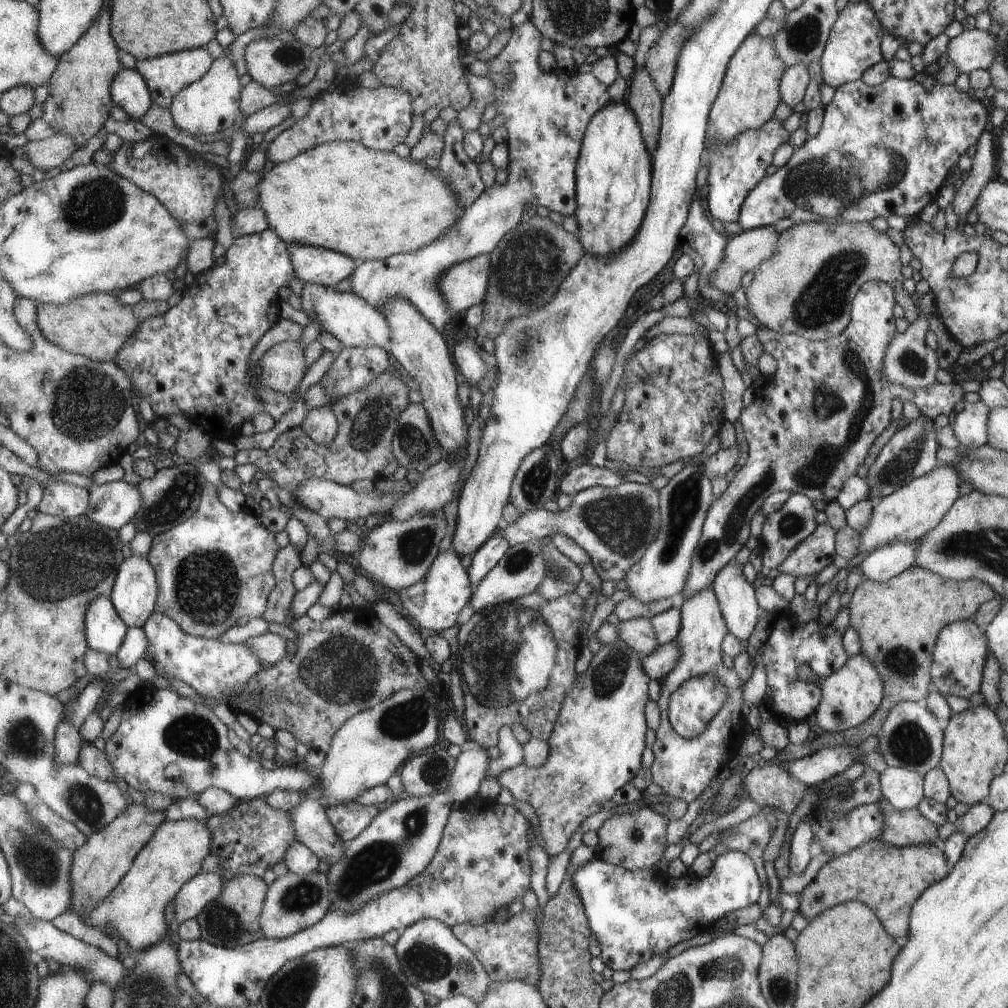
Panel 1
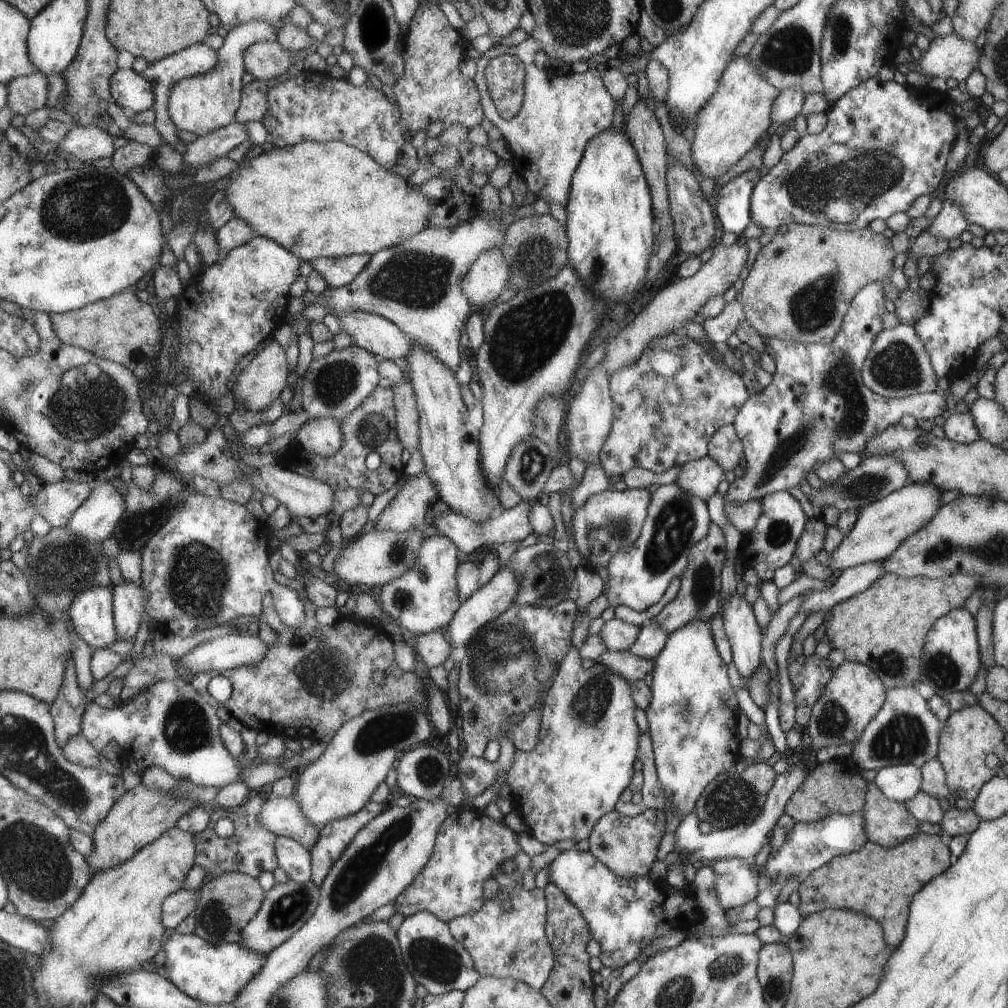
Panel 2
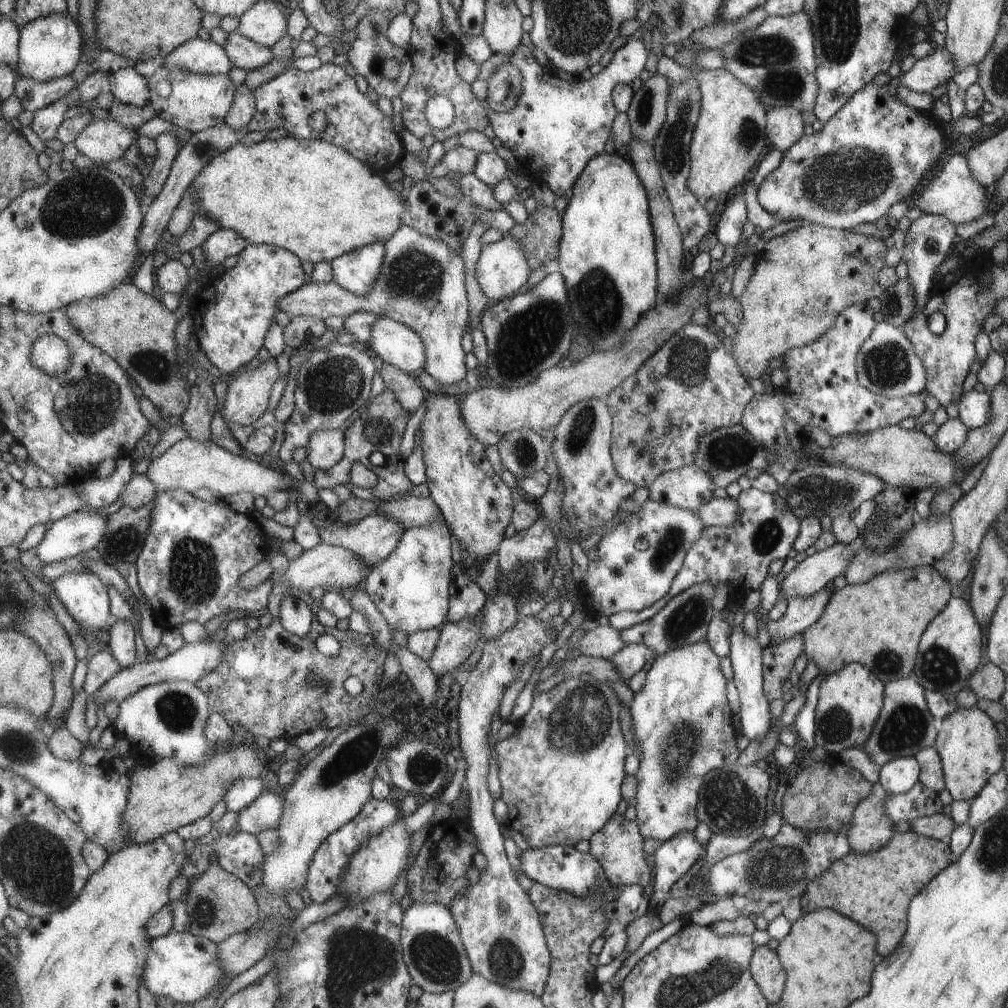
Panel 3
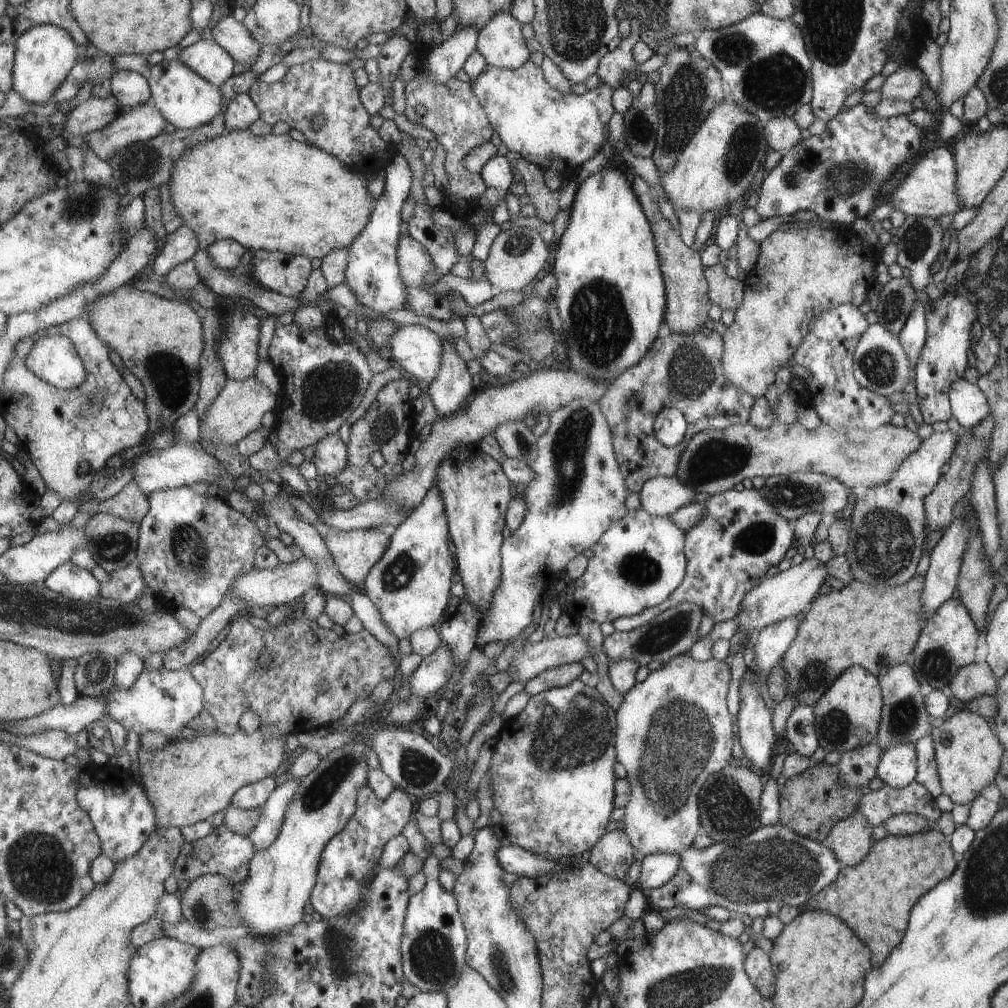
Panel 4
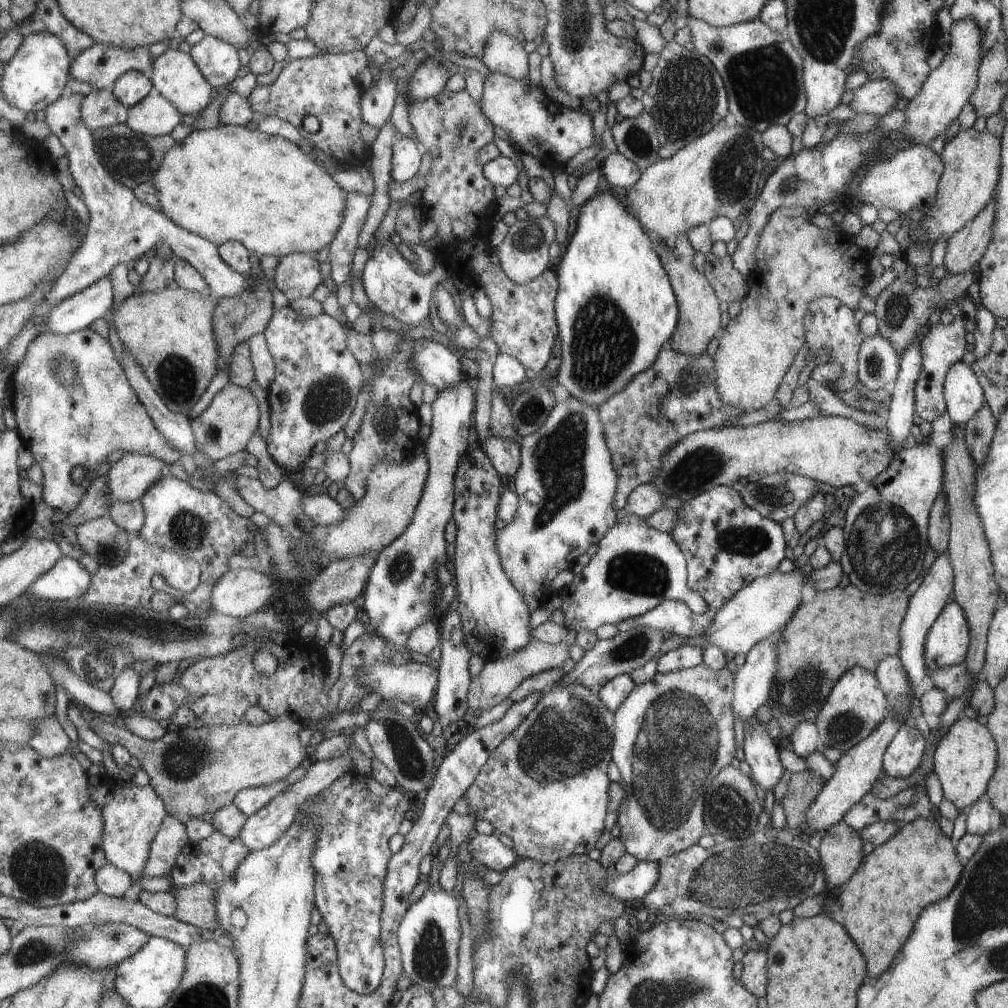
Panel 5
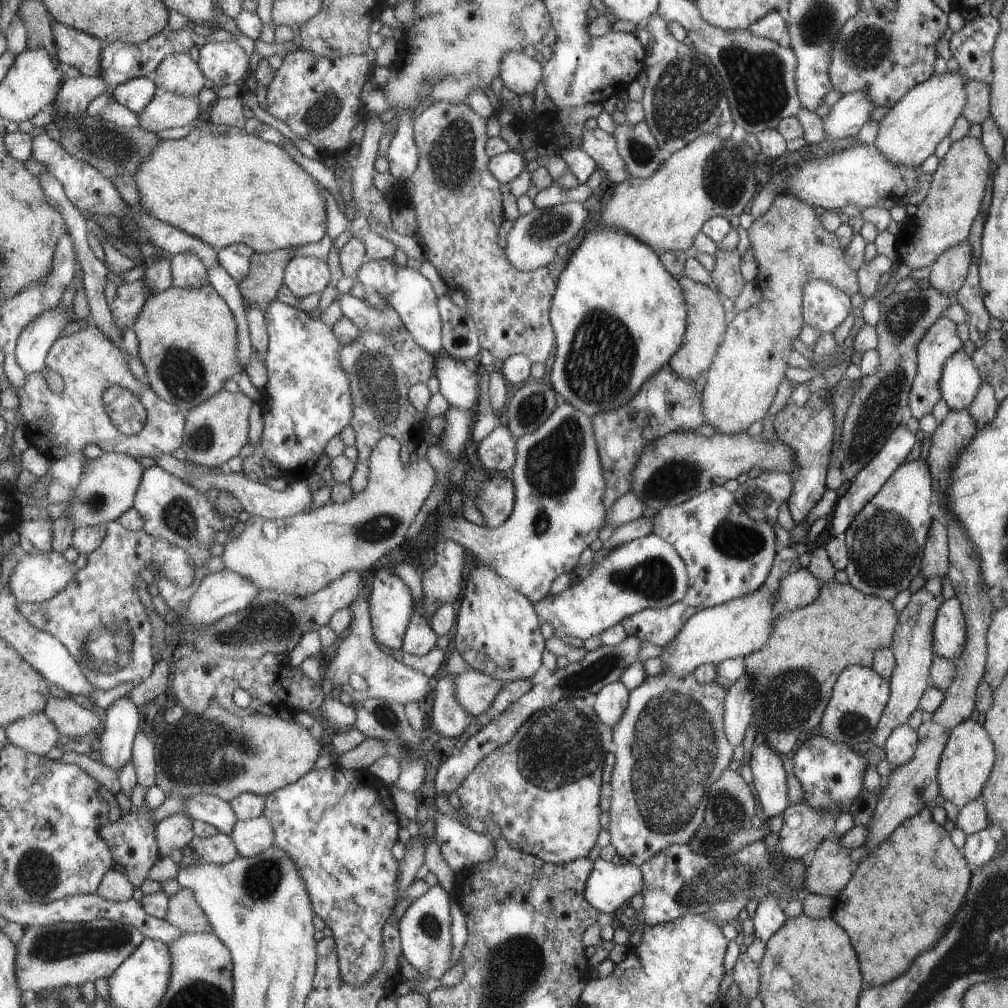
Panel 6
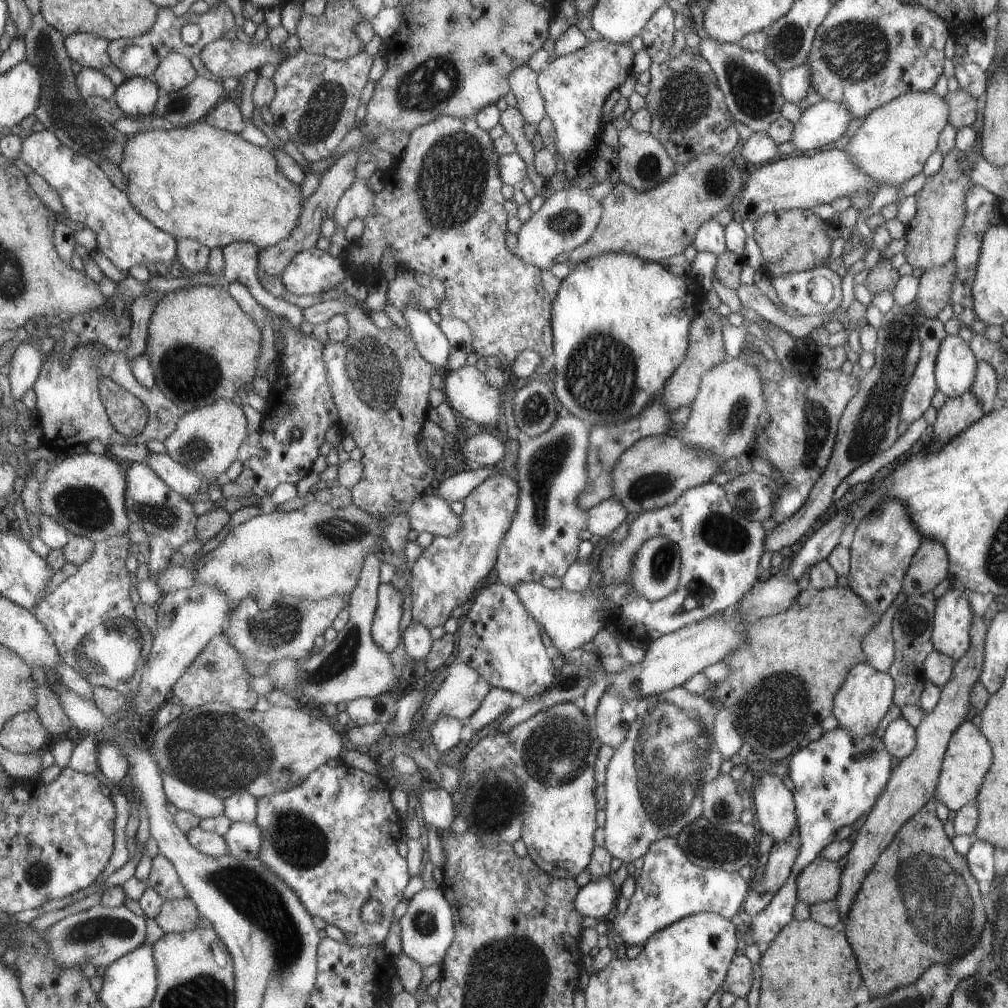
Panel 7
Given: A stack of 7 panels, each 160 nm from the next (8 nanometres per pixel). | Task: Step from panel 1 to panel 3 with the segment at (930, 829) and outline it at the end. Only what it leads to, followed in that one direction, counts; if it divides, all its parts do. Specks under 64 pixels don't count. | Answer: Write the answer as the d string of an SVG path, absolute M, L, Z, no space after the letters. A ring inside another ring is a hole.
M877 781L852 812L847 836L850 851L872 853L884 847L895 831L894 822L886 815L885 796L887 792Z

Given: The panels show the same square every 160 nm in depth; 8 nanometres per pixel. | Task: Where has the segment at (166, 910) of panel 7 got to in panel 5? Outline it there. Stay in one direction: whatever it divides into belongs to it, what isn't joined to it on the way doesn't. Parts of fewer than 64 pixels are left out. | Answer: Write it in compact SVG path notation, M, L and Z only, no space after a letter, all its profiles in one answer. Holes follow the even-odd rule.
M195 883L174 890L177 899L175 917L205 930L214 931L221 927L215 884Z

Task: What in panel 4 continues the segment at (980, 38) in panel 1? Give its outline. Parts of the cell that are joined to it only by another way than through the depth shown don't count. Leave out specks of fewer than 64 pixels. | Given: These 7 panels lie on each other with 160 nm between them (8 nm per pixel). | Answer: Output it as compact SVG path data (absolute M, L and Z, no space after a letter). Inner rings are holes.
M899 67L885 77L878 90L881 92L881 99L912 101L925 84L926 76L919 67Z

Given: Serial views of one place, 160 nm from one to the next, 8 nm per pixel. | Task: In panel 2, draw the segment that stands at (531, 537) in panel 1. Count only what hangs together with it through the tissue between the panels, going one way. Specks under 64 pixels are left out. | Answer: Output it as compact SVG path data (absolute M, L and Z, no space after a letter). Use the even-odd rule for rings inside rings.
M626 488L622 491L601 491L588 496L571 515L574 542L583 566L595 571L597 566L606 568L613 556L626 546L633 545L640 536L651 495L647 489ZM520 500L519 504L509 510L504 510L499 516L491 515L481 522L472 521L461 513L436 513L430 526L433 526L439 534L453 542L461 552L474 555L483 544L493 544L493 546L511 544L511 542L519 542L529 534L533 534L529 520L531 510L532 506L528 501Z

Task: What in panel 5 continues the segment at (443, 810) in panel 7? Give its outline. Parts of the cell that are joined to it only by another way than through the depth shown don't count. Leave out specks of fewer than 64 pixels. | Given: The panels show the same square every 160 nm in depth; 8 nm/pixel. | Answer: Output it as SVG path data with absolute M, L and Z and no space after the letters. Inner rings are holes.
M497 834L477 835L463 846L464 858L475 859L485 868L493 869L499 873L515 865L519 856L512 849L503 845Z

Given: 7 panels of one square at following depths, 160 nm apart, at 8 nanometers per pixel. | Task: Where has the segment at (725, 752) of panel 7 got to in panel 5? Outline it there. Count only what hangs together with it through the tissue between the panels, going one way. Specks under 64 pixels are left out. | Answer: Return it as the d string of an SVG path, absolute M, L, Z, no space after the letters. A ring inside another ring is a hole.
M779 632L757 642L745 655L743 665L735 672L732 708L742 723L753 716L756 709L769 697L769 688L777 670L775 640Z

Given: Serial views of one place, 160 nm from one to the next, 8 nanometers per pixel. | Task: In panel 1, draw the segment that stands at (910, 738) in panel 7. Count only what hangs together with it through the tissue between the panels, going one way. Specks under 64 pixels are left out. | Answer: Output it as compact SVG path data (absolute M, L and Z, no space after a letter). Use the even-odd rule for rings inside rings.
M887 767L880 775L883 800L897 810L912 809L925 797L922 775L899 767Z

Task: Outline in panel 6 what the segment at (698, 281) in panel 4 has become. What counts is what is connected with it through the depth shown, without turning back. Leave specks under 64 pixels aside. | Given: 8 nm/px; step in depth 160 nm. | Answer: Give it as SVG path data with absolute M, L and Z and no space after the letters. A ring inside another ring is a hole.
M682 274L677 278L681 290L684 292L684 302L687 304L687 324L685 325L683 340L676 354L667 362L671 370L681 378L693 382L702 370L711 364L711 356L715 356L715 348L719 348L724 340L725 320L723 320L723 306L713 292L712 286L698 283Z

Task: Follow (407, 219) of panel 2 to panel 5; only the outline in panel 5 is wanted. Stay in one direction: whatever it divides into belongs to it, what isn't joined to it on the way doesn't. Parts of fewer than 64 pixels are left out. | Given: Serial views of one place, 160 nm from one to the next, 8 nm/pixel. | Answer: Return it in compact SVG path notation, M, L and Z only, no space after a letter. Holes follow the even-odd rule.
M223 125L214 129L193 130L182 141L177 141L173 148L170 148L163 159L163 164L154 174L153 184L159 189L159 198L163 212L173 219L183 228L210 240L218 247L229 241L237 241L244 244L252 253L257 256L276 256L278 258L290 255L291 253L311 253L319 252L321 248L330 246L336 240L337 233L340 232L341 225L344 224L346 207L348 206L348 193L333 178L333 175L320 165L306 150L297 144L283 138L272 135L260 129L249 130L243 125Z

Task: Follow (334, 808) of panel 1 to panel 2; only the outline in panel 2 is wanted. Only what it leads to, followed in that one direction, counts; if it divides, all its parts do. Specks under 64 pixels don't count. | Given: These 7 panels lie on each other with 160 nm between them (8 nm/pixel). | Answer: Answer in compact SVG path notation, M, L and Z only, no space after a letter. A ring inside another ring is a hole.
M369 801L359 812L333 822L320 830L320 840L311 849L312 880L321 886L333 865L364 826L381 814L387 805Z

